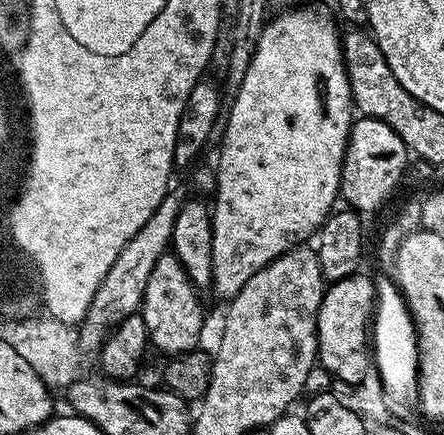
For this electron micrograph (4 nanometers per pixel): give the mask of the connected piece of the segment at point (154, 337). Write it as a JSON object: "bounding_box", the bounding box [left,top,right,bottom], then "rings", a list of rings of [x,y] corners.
{"bounding_box":[140,254,202,358],"rings":[[[167,254],[152,266],[152,274],[148,274],[148,286],[142,299],[140,315],[146,323],[146,334],[151,345],[154,344],[162,352],[167,352],[167,357],[177,358],[187,352],[195,351],[199,347],[198,339],[202,336],[202,304],[198,301],[199,289],[188,278],[184,266],[178,261],[177,256]]]}

